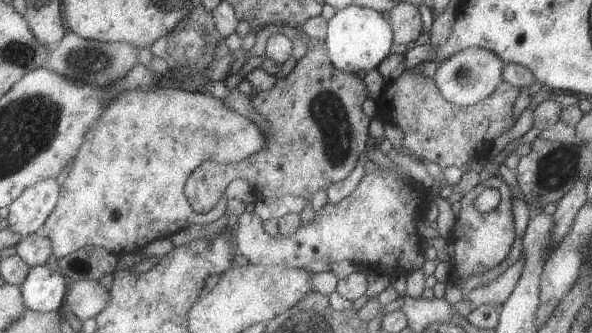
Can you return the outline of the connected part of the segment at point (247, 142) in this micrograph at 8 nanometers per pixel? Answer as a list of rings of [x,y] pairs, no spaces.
[[[163,84],[148,92],[140,88],[127,90],[109,106],[101,120],[98,128],[90,130],[90,140],[86,140],[78,164],[70,172],[68,182],[63,184],[60,202],[41,229],[42,235],[52,239],[54,255],[59,260],[90,245],[126,255],[144,250],[154,241],[174,236],[194,224],[204,226],[220,220],[228,210],[228,199],[220,198],[206,215],[196,212],[186,196],[188,178],[202,162],[212,160],[217,166],[239,163],[265,150],[267,143],[265,132],[249,118],[224,106],[223,99],[210,92]]]

